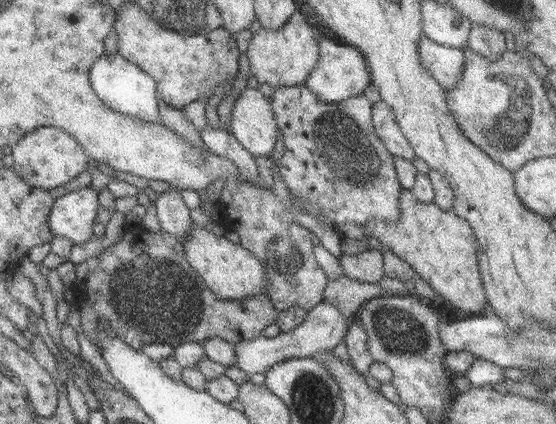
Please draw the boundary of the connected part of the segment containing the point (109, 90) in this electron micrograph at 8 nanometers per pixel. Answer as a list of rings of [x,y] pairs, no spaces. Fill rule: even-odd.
[[[106,52],[101,55],[90,68],[89,80],[92,82],[95,94],[108,108],[139,120],[145,120],[145,122],[161,122],[161,117],[159,117],[160,97],[156,91],[155,79],[118,53]]]

